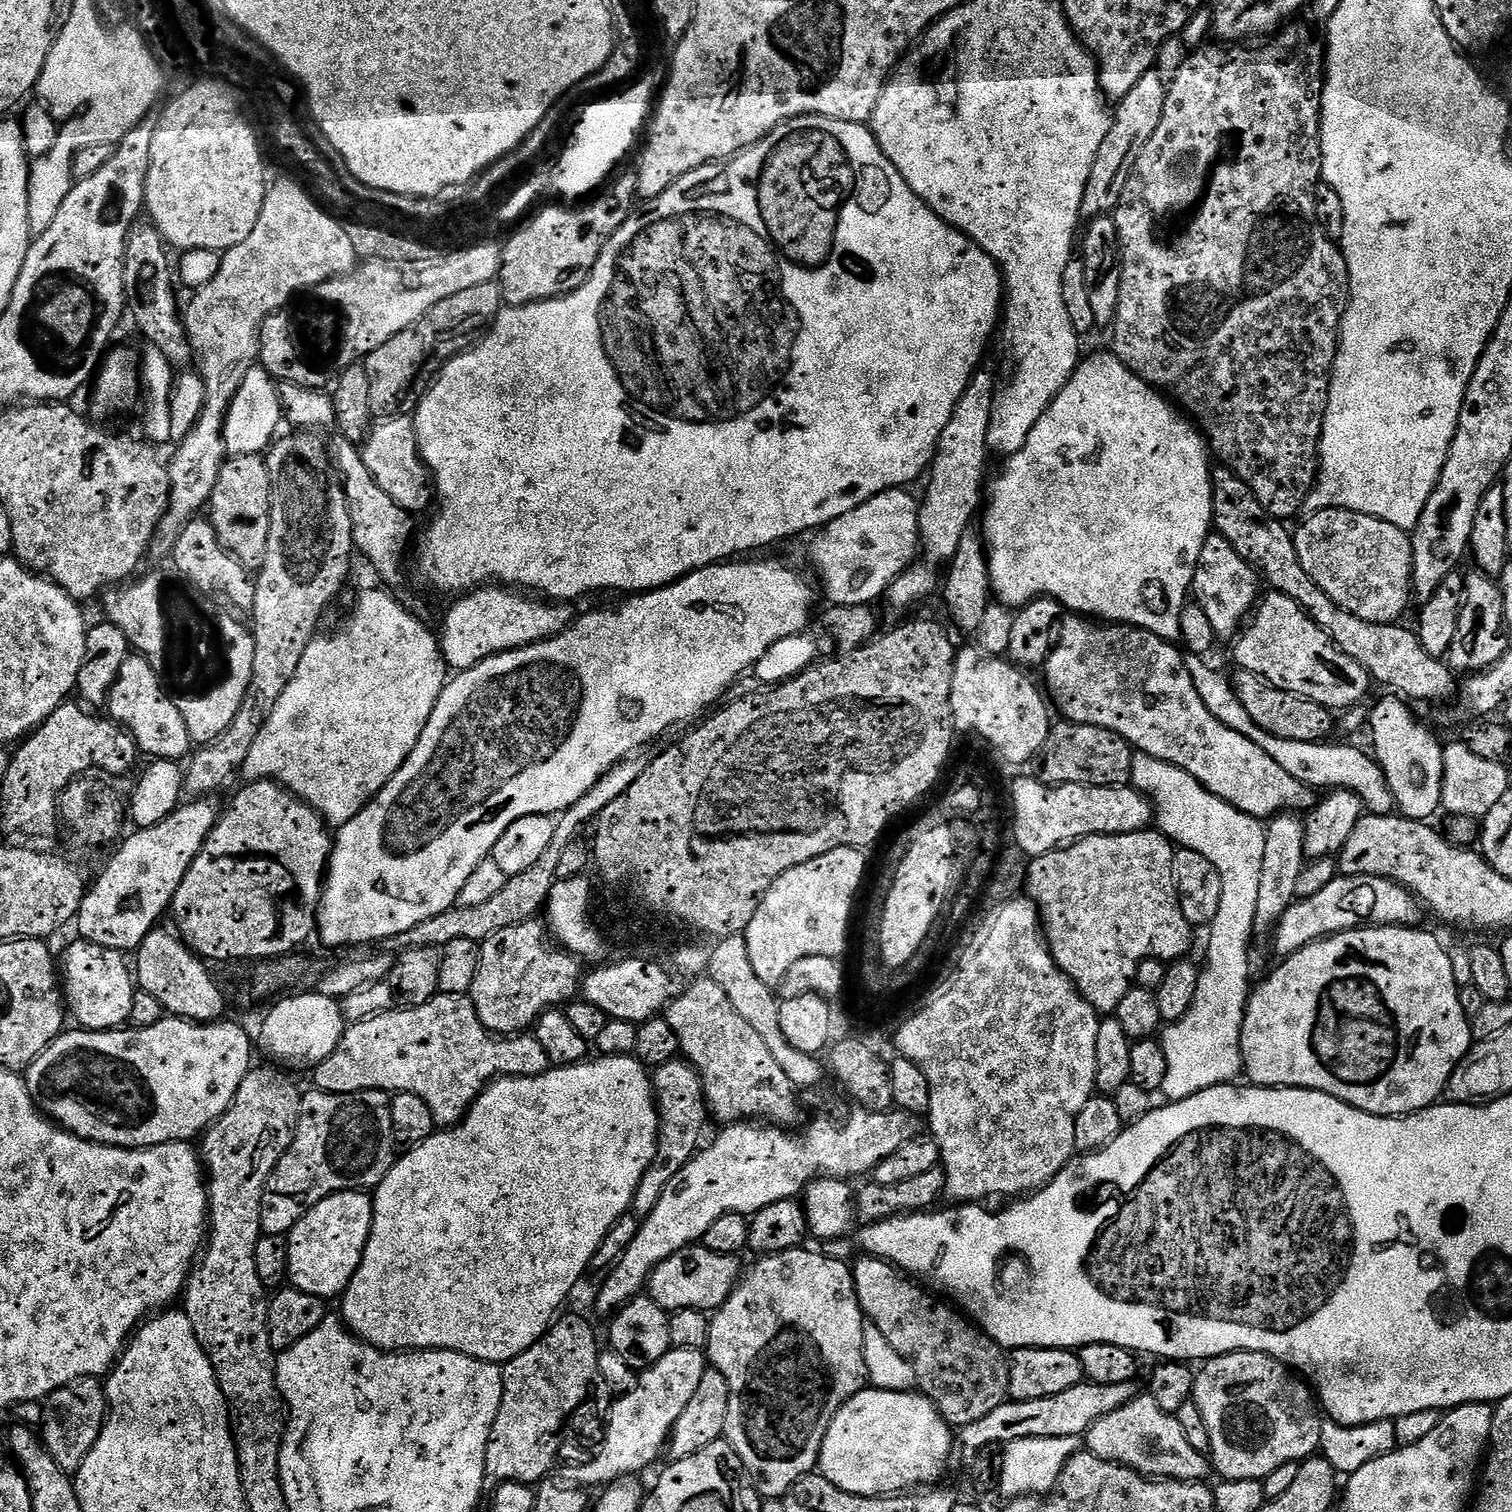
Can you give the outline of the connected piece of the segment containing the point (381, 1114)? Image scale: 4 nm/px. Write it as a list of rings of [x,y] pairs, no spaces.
[[[319,1090],[305,1091],[300,1097],[300,1114],[296,1117],[296,1127],[292,1137],[292,1143],[289,1144],[288,1149],[280,1156],[280,1161],[276,1164],[276,1169],[272,1171],[272,1177],[268,1180],[262,1198],[262,1210],[260,1211],[260,1227],[268,1234],[287,1234],[292,1231],[295,1226],[303,1218],[304,1213],[308,1209],[313,1208],[318,1202],[322,1202],[333,1192],[347,1192],[349,1190],[356,1190],[361,1187],[360,1184],[364,1180],[364,1175],[368,1178],[367,1187],[374,1190],[382,1182],[382,1178],[386,1178],[386,1174],[391,1170],[394,1163],[394,1155],[392,1156],[392,1136],[394,1137],[394,1129],[392,1127],[392,1119],[390,1118],[390,1110],[388,1105],[390,1103],[389,1097],[384,1094],[357,1094],[357,1093],[330,1093]]]

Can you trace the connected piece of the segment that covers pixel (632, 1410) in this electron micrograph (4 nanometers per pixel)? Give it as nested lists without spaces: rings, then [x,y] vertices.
[[[671,1348],[668,1350],[662,1359],[657,1364],[651,1365],[646,1368],[635,1379],[635,1382],[631,1385],[632,1390],[630,1392],[625,1391],[616,1402],[614,1410],[620,1414],[620,1420],[615,1421],[615,1425],[607,1433],[606,1437],[606,1450],[602,1452],[602,1458],[596,1462],[596,1465],[588,1466],[579,1469],[578,1476],[588,1486],[607,1485],[613,1482],[620,1476],[635,1475],[642,1473],[641,1471],[648,1467],[663,1450],[671,1437],[671,1430],[676,1424],[678,1418],[681,1416],[683,1410],[686,1410],[686,1402],[690,1402],[690,1398],[694,1394],[694,1390],[698,1386],[700,1381],[701,1369],[696,1368],[696,1359],[702,1356],[699,1349],[688,1348]]]

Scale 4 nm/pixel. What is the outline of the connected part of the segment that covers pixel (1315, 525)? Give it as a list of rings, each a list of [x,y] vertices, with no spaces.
[[[1323,508],[1321,512],[1313,512],[1307,517],[1309,520],[1301,526],[1300,529],[1295,529],[1294,539],[1296,542],[1296,553],[1298,554],[1298,562],[1302,566],[1302,570],[1306,570],[1306,574],[1310,574],[1310,578],[1317,586],[1322,589],[1328,597],[1330,597],[1337,606],[1342,610],[1346,610],[1350,614],[1354,614],[1358,618],[1362,618],[1371,624],[1395,624],[1401,618],[1400,615],[1408,608],[1408,599],[1413,599],[1412,591],[1412,567],[1414,566],[1414,550],[1412,549],[1411,535],[1405,529],[1394,526],[1385,520],[1374,518],[1370,514],[1362,514],[1355,512],[1349,508]]]

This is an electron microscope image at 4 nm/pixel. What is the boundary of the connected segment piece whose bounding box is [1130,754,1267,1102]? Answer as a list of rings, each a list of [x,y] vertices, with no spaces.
[[[1133,755],[1130,784],[1151,800],[1155,827],[1173,845],[1200,852],[1202,858],[1210,858],[1210,862],[1214,862],[1214,870],[1218,870],[1222,878],[1222,902],[1207,929],[1208,953],[1200,968],[1192,1009],[1182,1019],[1171,1021],[1162,1032],[1168,1067],[1162,1092],[1168,1095],[1169,1101],[1175,1102],[1218,1084],[1235,1081],[1235,1076],[1241,1075],[1244,1067],[1240,1031],[1250,995],[1248,943],[1254,937],[1267,834],[1259,819],[1210,794],[1210,790],[1186,774],[1186,770],[1153,756]]]

